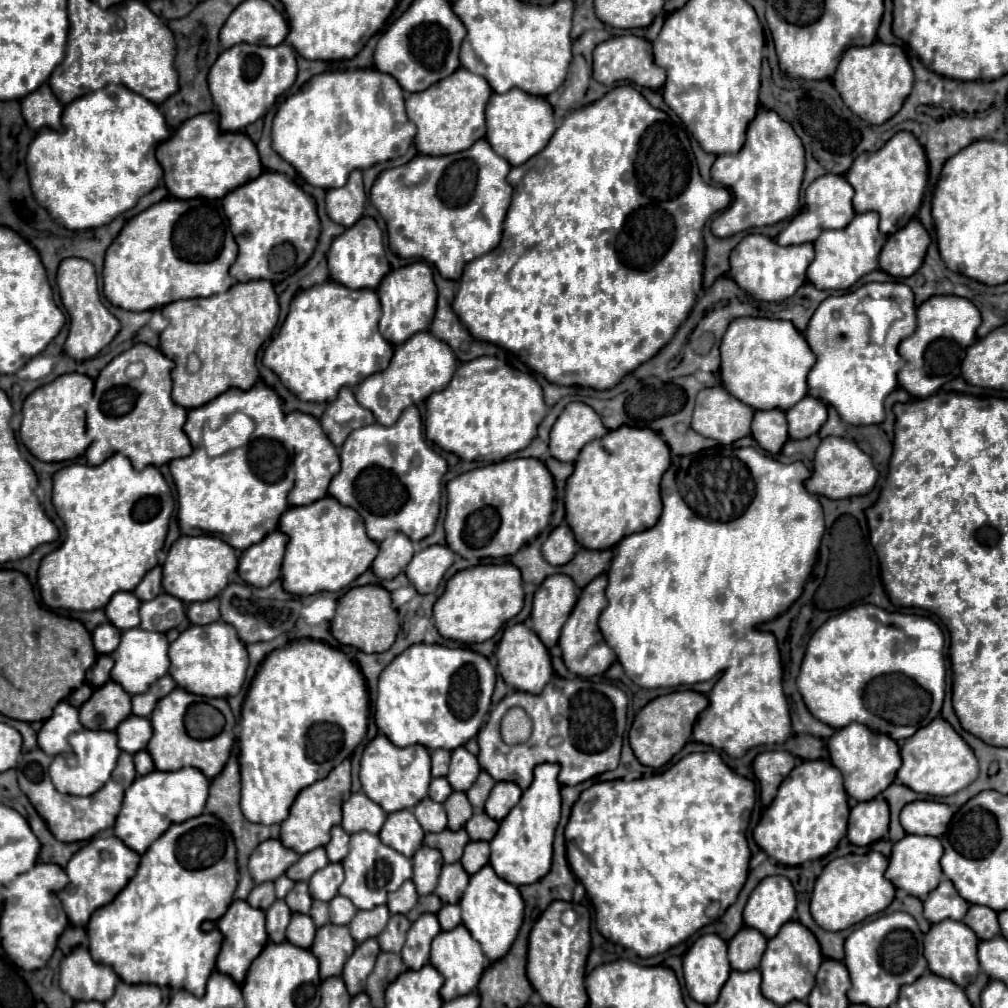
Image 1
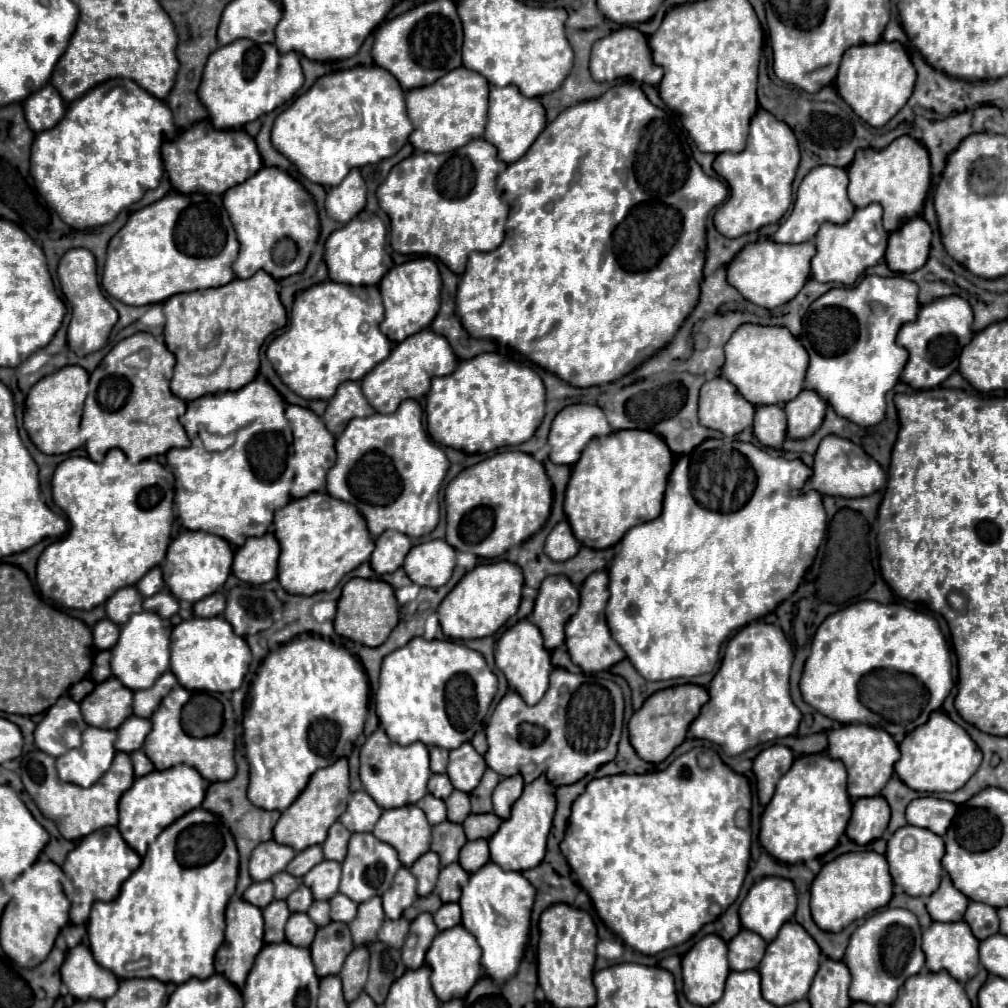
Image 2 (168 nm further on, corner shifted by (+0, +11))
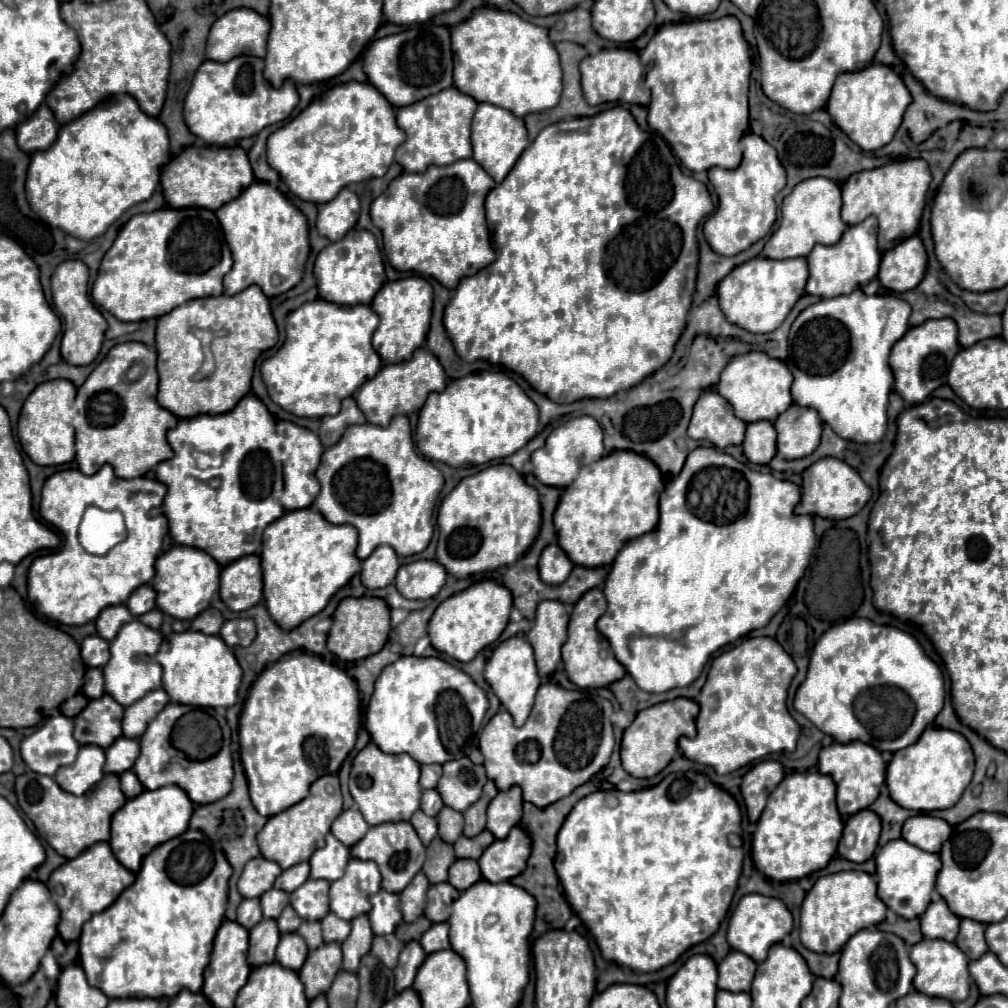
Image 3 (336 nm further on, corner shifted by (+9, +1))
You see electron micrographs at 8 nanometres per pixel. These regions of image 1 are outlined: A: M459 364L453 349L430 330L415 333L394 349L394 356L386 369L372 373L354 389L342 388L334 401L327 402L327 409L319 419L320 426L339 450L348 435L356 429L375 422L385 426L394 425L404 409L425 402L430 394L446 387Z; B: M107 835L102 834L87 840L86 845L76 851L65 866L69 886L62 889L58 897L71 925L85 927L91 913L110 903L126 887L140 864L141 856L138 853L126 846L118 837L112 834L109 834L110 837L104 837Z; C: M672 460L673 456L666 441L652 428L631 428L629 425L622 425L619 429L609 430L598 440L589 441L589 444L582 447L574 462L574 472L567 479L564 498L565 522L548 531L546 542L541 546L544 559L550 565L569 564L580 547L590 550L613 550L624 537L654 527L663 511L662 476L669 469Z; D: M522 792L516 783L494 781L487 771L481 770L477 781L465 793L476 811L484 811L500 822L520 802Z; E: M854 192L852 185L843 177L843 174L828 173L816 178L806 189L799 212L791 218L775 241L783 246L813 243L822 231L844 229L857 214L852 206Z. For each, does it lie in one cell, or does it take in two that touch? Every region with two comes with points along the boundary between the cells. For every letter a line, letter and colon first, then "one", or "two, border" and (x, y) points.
A: two, border (354, 389), (356, 401), (371, 412), (375, 421)
B: one
C: two, border (565, 521), (573, 533), (574, 539), (580, 546)
D: two, border (497, 782), (487, 794), (482, 807), (483, 810)
E: one

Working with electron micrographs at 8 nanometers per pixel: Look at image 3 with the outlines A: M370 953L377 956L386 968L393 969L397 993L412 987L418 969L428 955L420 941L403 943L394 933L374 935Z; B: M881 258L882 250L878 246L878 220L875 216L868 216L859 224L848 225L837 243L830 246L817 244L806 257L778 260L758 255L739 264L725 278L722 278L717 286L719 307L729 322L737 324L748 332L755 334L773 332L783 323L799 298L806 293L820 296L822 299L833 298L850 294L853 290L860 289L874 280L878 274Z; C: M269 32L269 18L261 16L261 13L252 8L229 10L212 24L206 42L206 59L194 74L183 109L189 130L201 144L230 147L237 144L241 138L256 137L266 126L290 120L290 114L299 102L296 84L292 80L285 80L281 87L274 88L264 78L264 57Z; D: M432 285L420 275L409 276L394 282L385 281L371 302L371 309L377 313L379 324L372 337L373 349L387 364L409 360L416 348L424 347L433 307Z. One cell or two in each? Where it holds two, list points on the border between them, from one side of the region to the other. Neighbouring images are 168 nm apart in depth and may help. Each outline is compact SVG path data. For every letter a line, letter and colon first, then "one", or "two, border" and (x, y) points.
A: two, border (404, 943), (397, 956), (397, 962), (393, 970)
B: two, border (806, 257), (808, 271), (808, 277), (804, 286), (806, 292)
C: two, border (206, 59), (224, 61), (235, 55), (242, 54), (255, 55), (263, 59)
D: one

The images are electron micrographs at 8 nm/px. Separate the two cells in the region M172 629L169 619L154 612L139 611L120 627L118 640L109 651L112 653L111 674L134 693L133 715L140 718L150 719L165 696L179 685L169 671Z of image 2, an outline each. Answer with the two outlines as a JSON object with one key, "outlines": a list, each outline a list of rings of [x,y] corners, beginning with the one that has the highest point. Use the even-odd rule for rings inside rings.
{"outlines":[[[[139,611],[127,619],[126,624],[120,627],[118,640],[109,651],[112,653],[111,674],[118,678],[122,686],[133,693],[146,690],[169,671],[172,629],[169,619],[150,611]]],[[[167,671],[150,688],[134,691],[133,715],[150,719],[165,696],[178,685],[178,679],[171,671]]]]}

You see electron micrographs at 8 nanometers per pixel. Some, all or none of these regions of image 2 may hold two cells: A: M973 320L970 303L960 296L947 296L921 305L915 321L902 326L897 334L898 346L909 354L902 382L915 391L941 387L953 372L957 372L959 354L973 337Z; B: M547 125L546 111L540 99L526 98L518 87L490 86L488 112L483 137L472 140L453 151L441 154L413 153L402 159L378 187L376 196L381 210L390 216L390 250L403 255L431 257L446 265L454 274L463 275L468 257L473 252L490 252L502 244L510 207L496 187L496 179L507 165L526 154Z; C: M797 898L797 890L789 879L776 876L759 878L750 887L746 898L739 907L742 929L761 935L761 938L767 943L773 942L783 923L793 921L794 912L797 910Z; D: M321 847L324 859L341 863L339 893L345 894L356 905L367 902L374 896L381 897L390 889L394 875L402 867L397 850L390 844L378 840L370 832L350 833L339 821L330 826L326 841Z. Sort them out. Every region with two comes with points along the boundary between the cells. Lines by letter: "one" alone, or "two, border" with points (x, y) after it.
A: one
B: two, border (483, 136), (497, 151), (497, 155), (506, 165)
C: one
D: two, border (351, 833), (347, 844), (347, 853), (340, 862)

